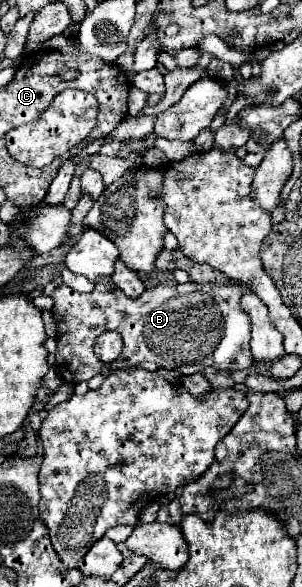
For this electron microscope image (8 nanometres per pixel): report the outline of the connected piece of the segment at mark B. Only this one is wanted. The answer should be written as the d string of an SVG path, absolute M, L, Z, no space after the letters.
M100 277L92 293L78 293L66 285L56 287L54 291L54 311L52 317L56 321L56 371L62 381L76 385L80 381L88 381L90 377L100 373L102 361L94 353L94 343L98 335L104 331L118 331L124 341L124 349L116 361L110 363L110 369L128 369L136 367L142 361L154 361L158 367L176 369L182 375L200 373L204 367L216 369L248 369L254 359L250 353L250 317L240 309L242 287L238 283L216 285L216 283L176 283L174 279L162 281L156 287L146 289L138 299L126 297L110 277Z

